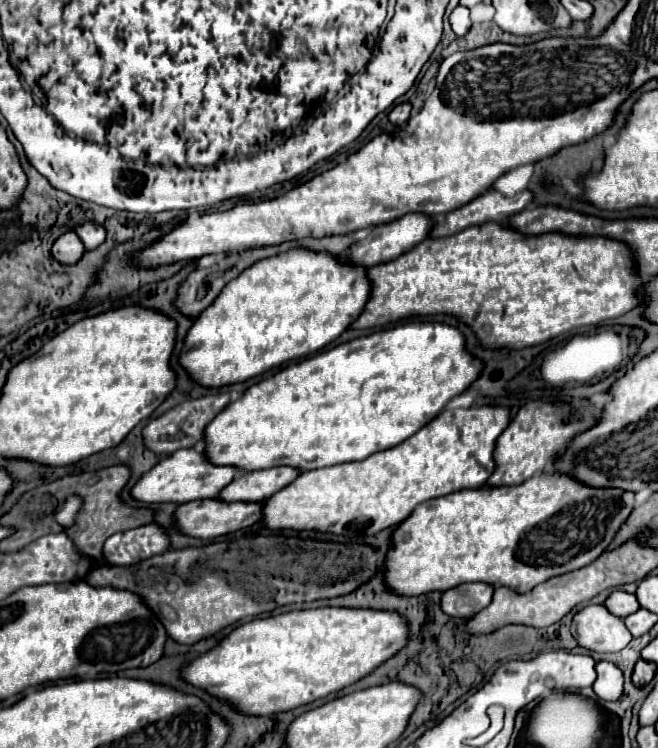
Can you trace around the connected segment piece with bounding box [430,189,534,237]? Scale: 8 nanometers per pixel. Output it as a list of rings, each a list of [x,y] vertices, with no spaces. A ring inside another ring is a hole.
[[[490,189],[482,197],[476,197],[474,201],[466,203],[464,207],[446,213],[442,223],[438,221],[434,225],[430,237],[446,237],[470,225],[482,225],[486,221],[504,223],[514,213],[520,213],[522,209],[526,209],[532,203],[532,199],[534,199],[534,193],[530,189],[524,189],[512,197],[504,197],[500,191]]]

